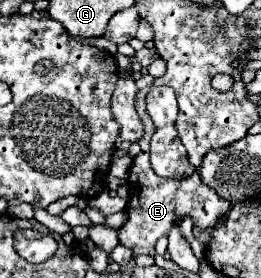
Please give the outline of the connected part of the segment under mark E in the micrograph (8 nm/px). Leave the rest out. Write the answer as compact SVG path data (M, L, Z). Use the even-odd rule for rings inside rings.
M148 88L140 90L136 95L137 114L145 126L145 134L141 138L141 152L133 158L133 164L129 168L129 200L127 200L127 222L117 230L119 242L127 246L135 256L137 254L155 254L155 242L159 236L169 234L169 230L182 222L185 216L190 216L194 226L213 226L217 224L219 216L229 210L229 202L217 196L209 186L201 184L197 174L191 174L183 180L173 180L173 178L163 178L157 176L151 168L150 162L150 141L153 136L153 121L146 111L146 95Z

